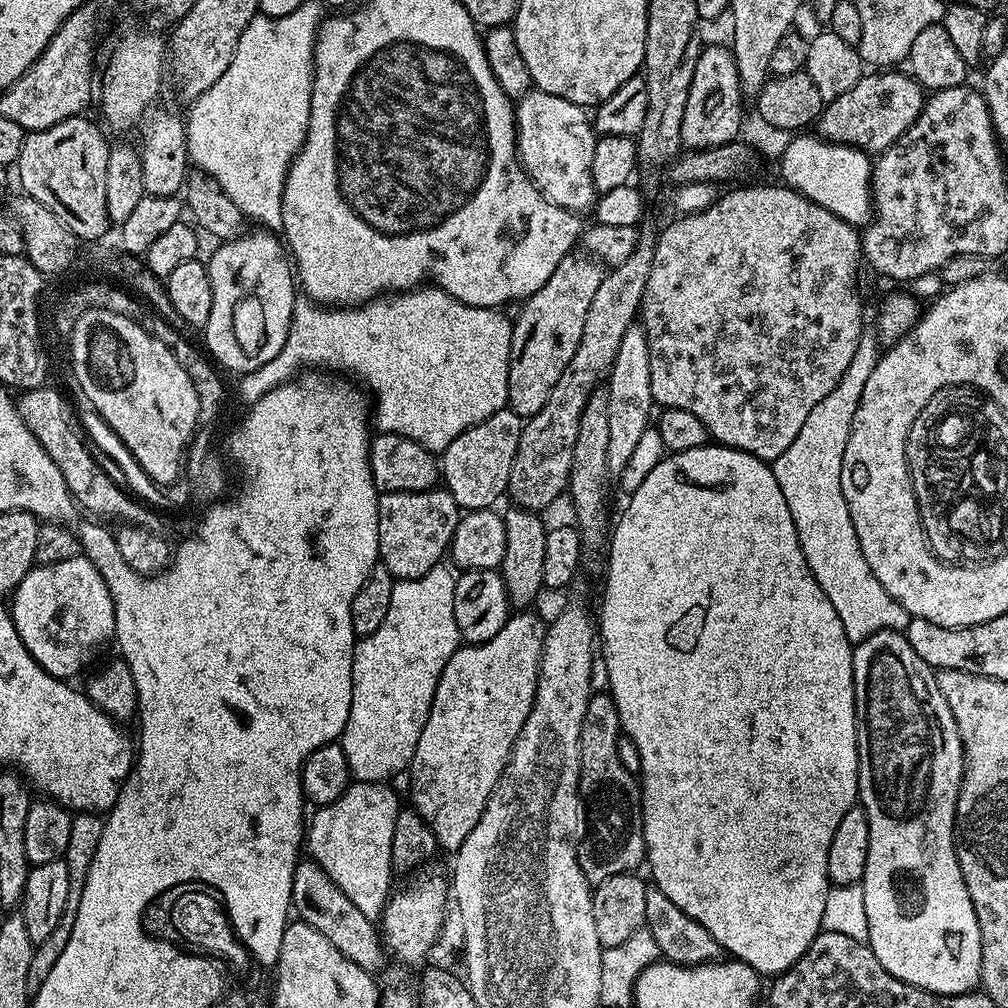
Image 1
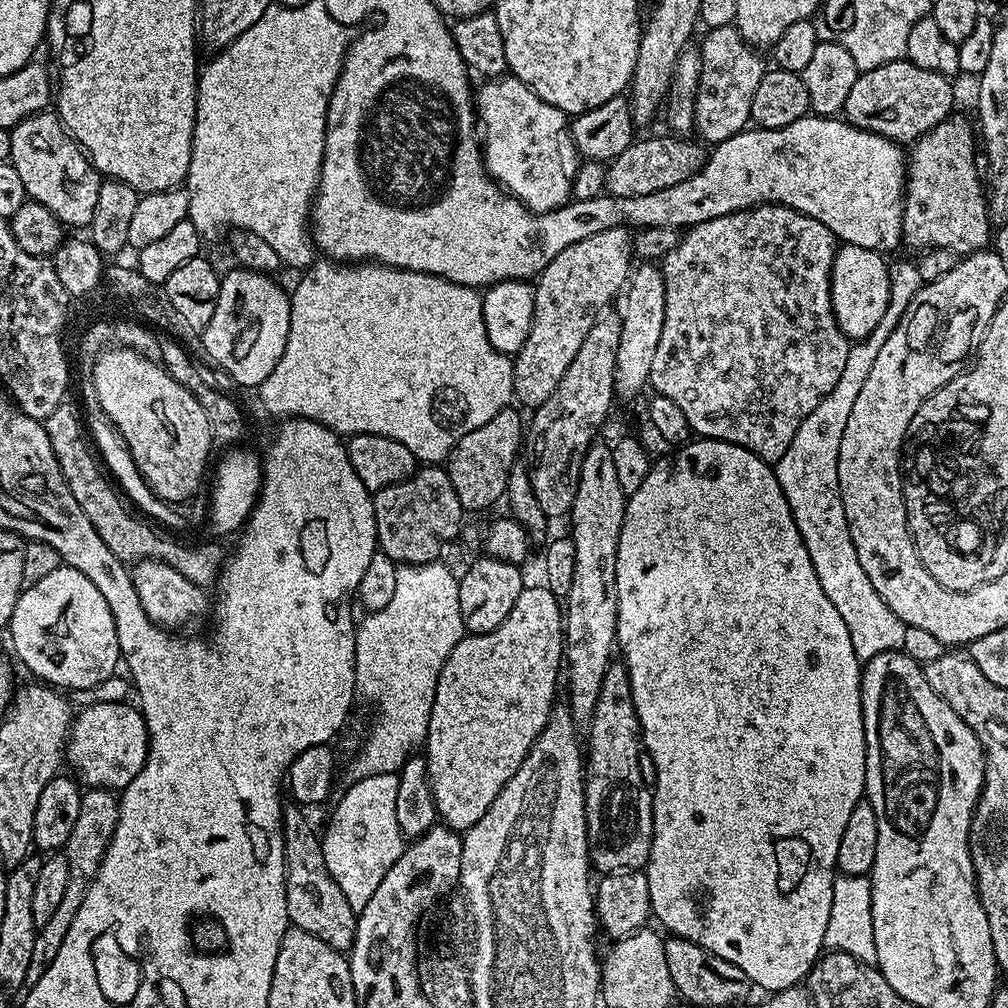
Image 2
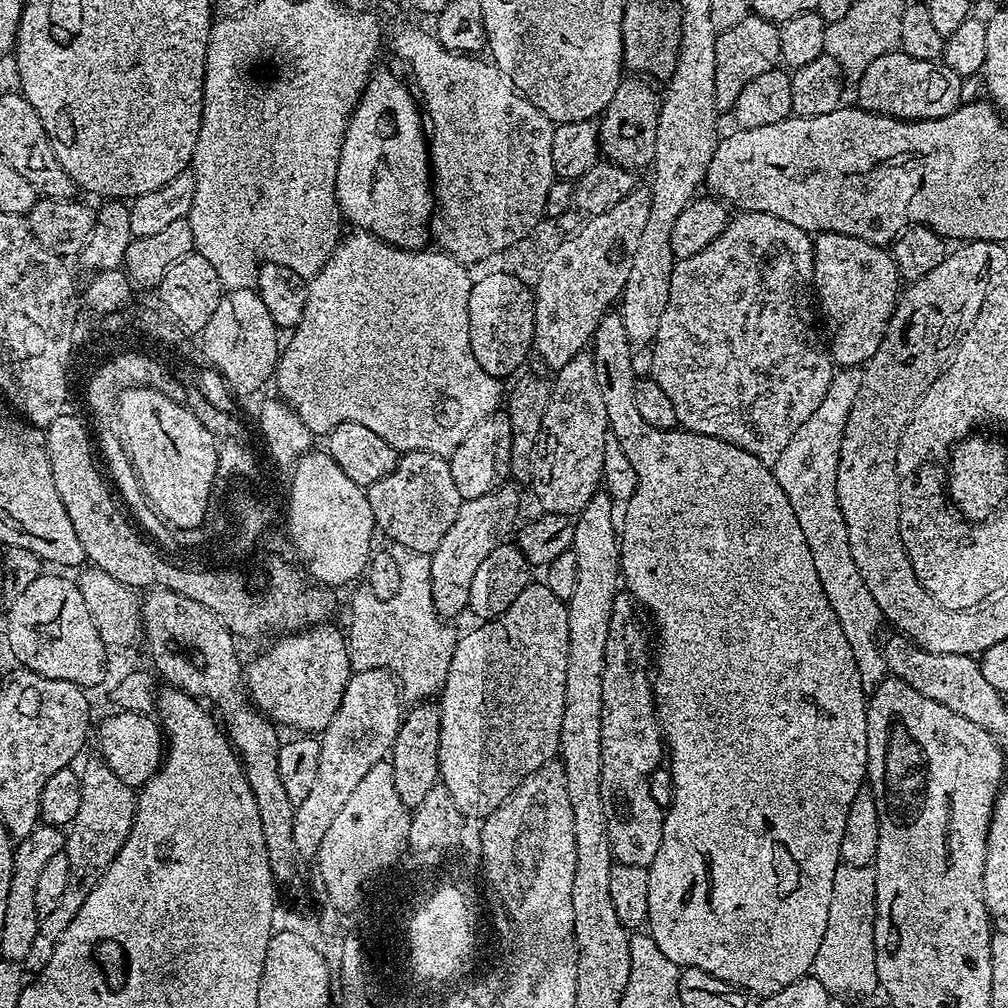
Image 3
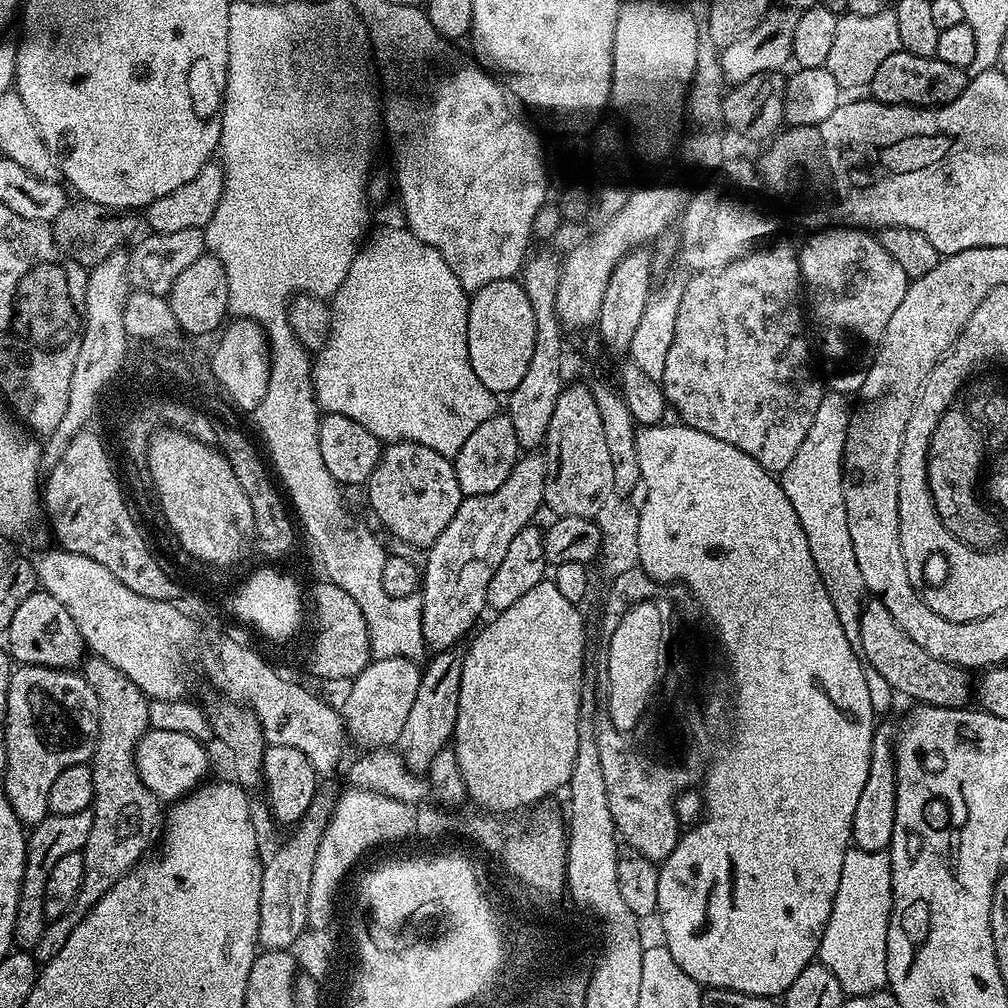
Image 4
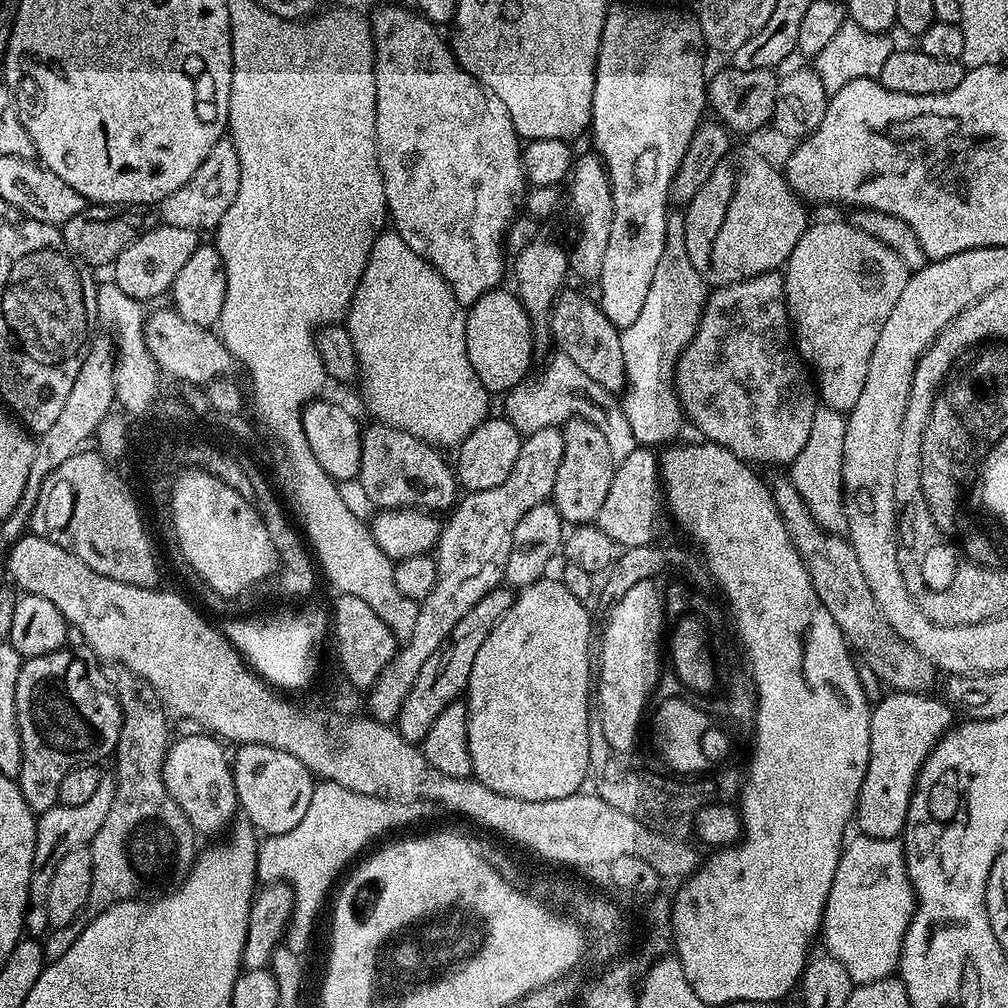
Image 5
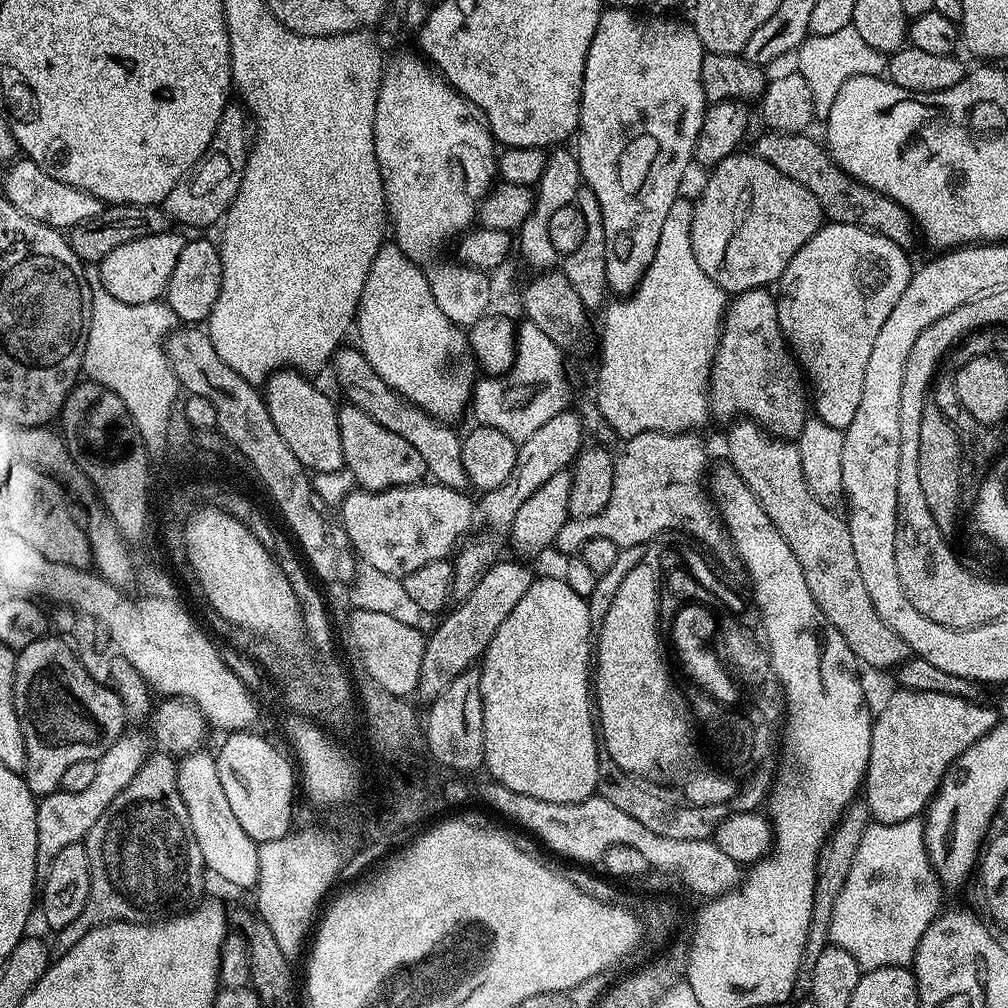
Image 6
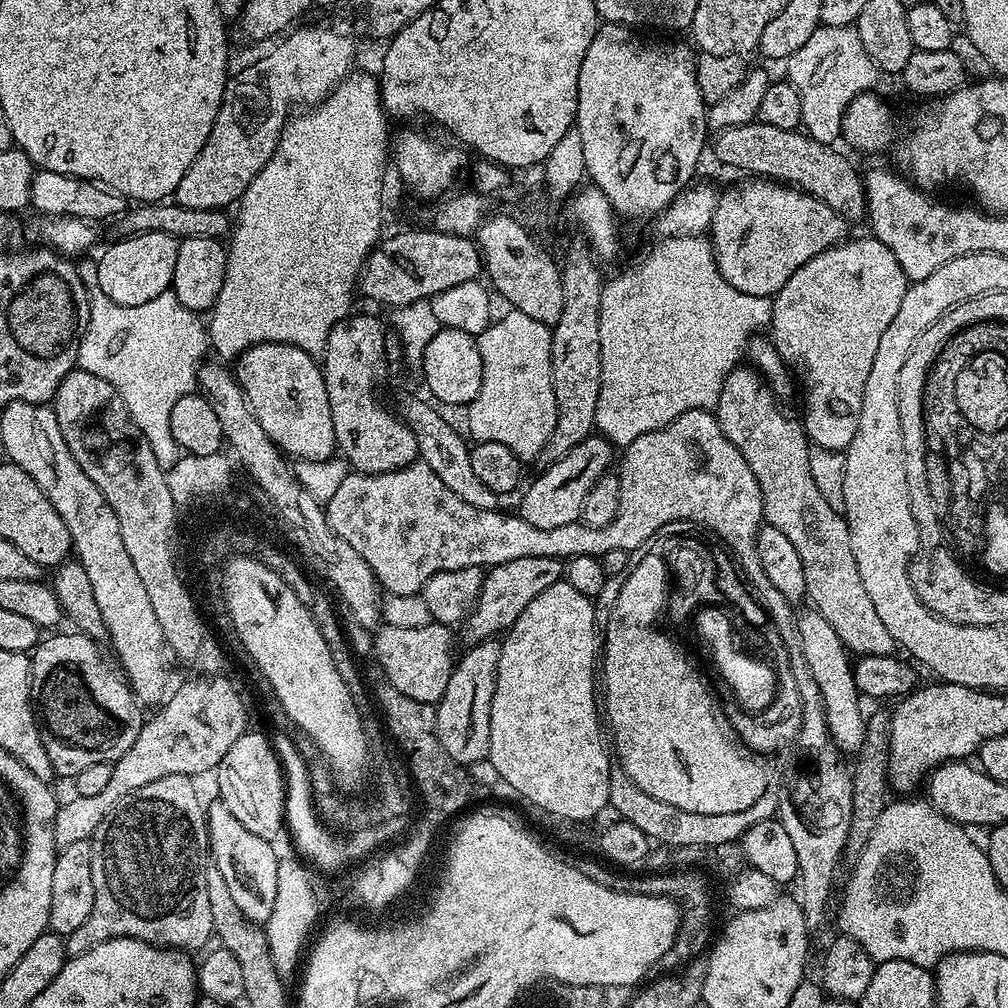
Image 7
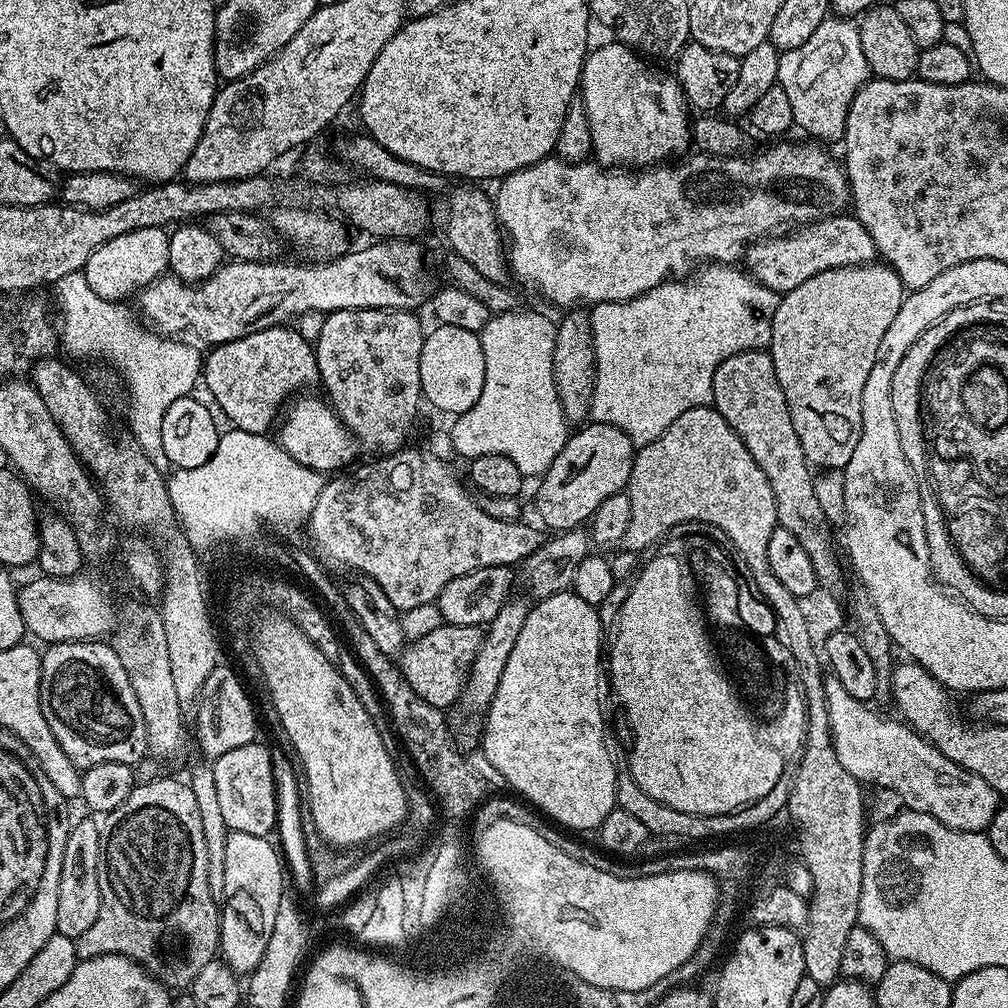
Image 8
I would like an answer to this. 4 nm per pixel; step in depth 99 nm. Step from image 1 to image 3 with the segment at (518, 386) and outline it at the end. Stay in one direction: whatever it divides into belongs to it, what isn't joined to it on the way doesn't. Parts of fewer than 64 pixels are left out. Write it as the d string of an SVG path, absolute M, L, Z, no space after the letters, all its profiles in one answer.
M640 186L633 187L632 193L626 198L622 198L622 202L618 202L618 206L613 206L611 210L606 210L606 214L598 214L591 217L587 221L588 225L584 229L573 231L569 240L564 241L553 253L552 251L547 255L542 266L541 277L538 278L534 285L535 306L536 306L536 321L534 322L533 344L535 355L540 355L540 360L546 367L551 370L558 370L562 366L566 366L566 362L570 362L570 358L581 355L589 347L592 335L596 332L596 327L602 322L602 318L609 315L608 308L617 303L620 297L624 294L624 287L626 286L626 278L630 278L630 266L634 266L634 254L638 251L638 242L642 239L642 230L646 230L646 218L650 218L650 208L652 206L652 194L647 187L640 188Z

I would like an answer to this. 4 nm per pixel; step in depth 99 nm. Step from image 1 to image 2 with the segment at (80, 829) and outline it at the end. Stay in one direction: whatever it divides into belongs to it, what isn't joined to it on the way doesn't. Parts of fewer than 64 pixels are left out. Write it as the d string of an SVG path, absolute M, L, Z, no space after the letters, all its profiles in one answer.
M88 788L82 795L82 807L78 810L78 818L74 825L74 831L62 854L68 859L70 866L70 882L66 882L66 895L62 898L56 913L50 918L50 922L39 925L34 938L34 951L30 953L30 967L26 970L24 984L31 986L46 974L50 962L58 955L62 942L66 942L66 934L74 922L74 914L78 914L78 906L82 906L82 898L86 898L88 883L96 878L102 858L112 841L112 835L118 824L120 813L120 801L109 789Z

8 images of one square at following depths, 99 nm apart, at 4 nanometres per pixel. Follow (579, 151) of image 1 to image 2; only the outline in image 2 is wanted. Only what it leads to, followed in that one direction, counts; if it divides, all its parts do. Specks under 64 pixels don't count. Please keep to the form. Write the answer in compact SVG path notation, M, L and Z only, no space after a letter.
M511 74L481 84L474 96L474 108L482 129L488 175L531 212L555 212L564 207L573 199L572 184L578 167L569 117Z

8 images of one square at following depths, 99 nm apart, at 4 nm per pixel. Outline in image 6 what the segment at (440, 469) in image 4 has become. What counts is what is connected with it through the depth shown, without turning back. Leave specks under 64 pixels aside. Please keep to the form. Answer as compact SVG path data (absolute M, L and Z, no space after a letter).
M345 403L343 407L339 409L338 426L342 434L344 467L353 472L357 485L363 491L381 492L387 488L418 484L428 476L422 454L418 454L406 438L398 438L398 434L394 434L394 430L386 430L386 426L378 426L374 418L362 414L362 410L353 404Z

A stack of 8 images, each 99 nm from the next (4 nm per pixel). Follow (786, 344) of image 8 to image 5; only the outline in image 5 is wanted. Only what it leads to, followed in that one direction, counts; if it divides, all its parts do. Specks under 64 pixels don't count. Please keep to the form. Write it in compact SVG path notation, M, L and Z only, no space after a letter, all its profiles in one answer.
M840 220L809 223L782 275L796 351L818 385L819 399L847 414L862 395L870 354L910 273L894 250Z

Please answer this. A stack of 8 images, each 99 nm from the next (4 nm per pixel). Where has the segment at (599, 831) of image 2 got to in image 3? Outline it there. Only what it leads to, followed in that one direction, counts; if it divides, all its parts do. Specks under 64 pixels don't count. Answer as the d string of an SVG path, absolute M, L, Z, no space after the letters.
M622 590L614 598L614 610L610 614L610 634L606 634L606 662L602 670L602 806L606 810L606 830L610 838L610 850L612 859L615 863L625 864L626 866L642 866L648 868L654 862L654 854L662 846L664 813L665 809L654 800L651 793L651 778L653 772L661 767L666 756L666 745L660 731L660 721L656 715L656 706L652 694L652 680L650 679L650 636L644 633L642 625L636 621L638 605L632 593Z

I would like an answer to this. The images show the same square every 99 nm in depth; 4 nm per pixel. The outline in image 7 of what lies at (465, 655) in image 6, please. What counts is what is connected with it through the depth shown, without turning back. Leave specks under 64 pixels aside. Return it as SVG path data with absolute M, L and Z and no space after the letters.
M514 558L514 562L491 565L485 571L478 602L459 625L459 639L461 636L465 640L463 643L471 646L507 632L518 614L522 614L522 610L526 610L526 606L530 606L530 602L534 602L542 590L550 590L550 586L561 583L565 572L565 561L554 558Z

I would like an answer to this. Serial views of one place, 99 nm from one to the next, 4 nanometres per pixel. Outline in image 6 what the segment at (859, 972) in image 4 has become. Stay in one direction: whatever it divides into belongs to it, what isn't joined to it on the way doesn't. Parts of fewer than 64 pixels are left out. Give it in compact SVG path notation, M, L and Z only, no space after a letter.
M917 818L893 824L872 822L862 834L862 840L854 855L853 866L846 877L845 886L834 904L829 938L837 948L846 950L862 970L898 966L906 968L916 959L918 942L922 934L933 924L942 911L945 889L940 877L932 869L928 851L924 845L924 821Z

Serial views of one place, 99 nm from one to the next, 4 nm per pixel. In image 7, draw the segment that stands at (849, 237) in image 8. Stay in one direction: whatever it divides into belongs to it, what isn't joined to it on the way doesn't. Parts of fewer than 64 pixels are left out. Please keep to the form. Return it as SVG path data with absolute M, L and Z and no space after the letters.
M767 178L741 180L744 181L737 188L719 193L710 247L722 278L734 290L771 298L790 282L794 270L810 262L823 248L831 248L845 239L846 221L808 192Z

